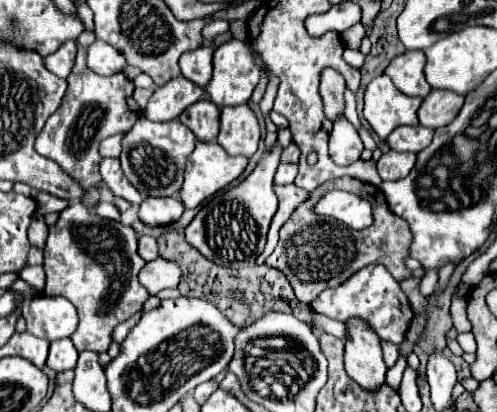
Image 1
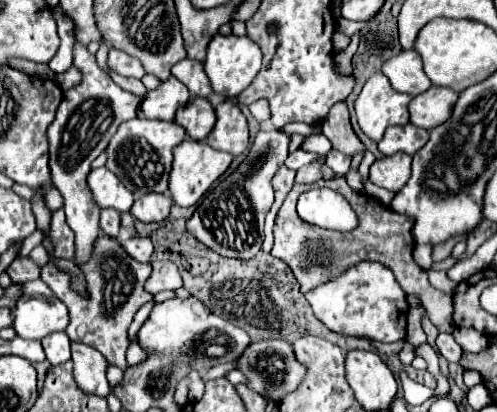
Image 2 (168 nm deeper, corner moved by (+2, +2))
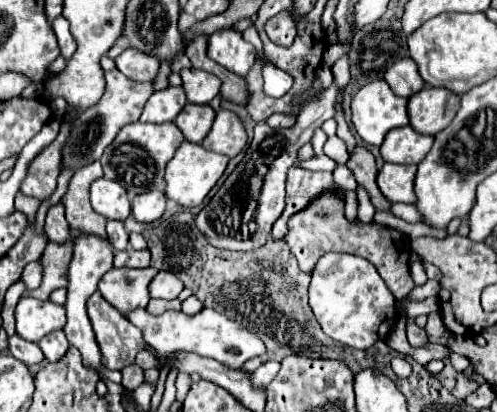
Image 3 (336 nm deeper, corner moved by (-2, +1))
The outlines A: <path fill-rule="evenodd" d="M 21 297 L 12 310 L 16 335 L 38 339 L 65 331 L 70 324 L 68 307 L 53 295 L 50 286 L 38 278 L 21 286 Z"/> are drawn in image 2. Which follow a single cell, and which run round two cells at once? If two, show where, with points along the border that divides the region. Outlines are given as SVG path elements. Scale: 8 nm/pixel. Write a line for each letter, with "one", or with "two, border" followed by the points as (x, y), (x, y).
A: two, border (21, 295), (37, 296), (53, 296)

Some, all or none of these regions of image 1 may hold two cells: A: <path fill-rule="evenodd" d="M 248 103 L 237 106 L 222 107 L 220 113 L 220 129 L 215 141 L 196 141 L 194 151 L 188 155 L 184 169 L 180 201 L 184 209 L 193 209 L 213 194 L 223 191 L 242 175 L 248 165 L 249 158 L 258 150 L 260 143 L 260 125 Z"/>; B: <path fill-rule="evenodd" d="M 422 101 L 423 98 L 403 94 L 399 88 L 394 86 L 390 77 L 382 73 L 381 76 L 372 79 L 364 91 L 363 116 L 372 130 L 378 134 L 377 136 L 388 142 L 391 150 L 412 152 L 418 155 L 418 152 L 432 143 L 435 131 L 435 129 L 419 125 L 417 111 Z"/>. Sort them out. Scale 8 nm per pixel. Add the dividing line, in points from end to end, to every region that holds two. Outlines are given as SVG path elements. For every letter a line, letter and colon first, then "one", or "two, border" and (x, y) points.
A: two, border (214, 141), (227, 153), (243, 155), (248, 158)
B: two, border (418, 125), (399, 125), (387, 136), (386, 140)

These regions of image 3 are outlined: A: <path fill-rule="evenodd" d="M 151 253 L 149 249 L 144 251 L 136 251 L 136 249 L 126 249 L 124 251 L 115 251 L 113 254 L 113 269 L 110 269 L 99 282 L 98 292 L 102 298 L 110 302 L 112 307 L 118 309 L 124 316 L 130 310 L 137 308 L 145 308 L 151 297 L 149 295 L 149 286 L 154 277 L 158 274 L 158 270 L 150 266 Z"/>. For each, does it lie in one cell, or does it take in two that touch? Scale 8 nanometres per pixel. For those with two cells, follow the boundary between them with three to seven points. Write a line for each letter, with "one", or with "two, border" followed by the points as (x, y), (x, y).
A: two, border (149, 266), (143, 268), (113, 268)

